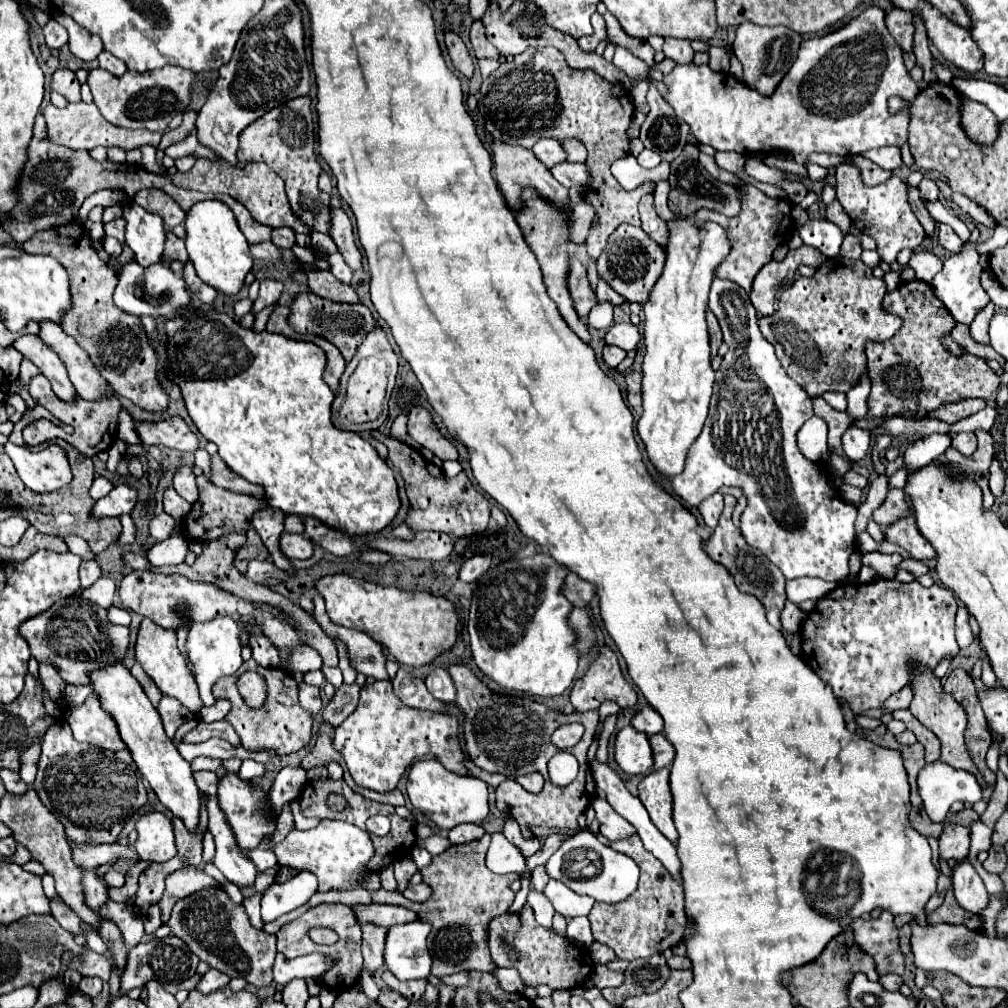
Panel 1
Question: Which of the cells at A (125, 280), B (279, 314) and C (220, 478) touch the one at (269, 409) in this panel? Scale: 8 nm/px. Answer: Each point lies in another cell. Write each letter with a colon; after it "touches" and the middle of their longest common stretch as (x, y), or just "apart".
A: touches (177, 313)
B: touches (276, 333)
C: touches (239, 475)

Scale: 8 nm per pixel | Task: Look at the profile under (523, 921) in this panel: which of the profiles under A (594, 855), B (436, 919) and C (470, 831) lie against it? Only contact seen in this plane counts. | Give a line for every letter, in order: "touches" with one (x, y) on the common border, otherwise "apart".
A: apart
B: touches (486, 938)
C: apart

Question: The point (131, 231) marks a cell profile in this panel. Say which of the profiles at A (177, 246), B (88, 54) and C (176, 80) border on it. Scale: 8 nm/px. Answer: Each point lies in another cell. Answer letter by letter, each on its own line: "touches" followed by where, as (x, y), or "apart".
A: touches (163, 246)
B: apart
C: apart

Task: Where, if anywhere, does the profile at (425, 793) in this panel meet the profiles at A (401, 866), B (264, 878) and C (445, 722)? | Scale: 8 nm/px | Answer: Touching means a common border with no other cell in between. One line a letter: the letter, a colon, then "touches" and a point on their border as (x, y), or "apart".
A: apart
B: apart
C: touches (450, 770)

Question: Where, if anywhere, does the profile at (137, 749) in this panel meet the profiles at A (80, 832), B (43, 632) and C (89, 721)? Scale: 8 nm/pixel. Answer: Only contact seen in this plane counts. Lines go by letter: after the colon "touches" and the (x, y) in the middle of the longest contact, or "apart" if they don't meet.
A: touches (134, 762)
B: touches (99, 668)
C: touches (110, 717)

